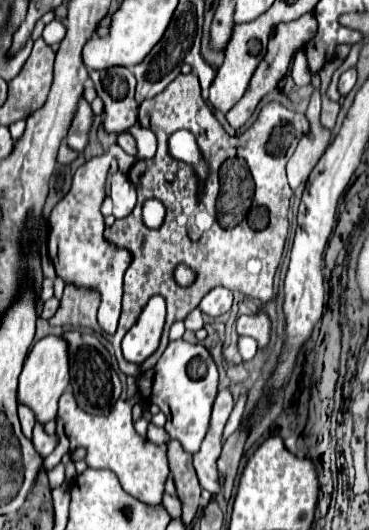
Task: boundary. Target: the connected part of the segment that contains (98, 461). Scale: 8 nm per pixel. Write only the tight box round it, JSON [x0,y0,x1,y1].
[43,391,169,505]

